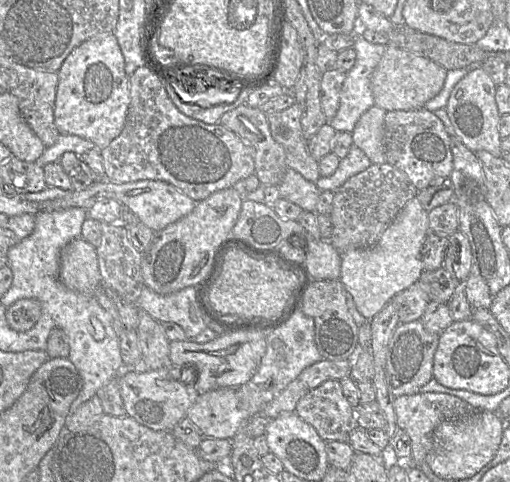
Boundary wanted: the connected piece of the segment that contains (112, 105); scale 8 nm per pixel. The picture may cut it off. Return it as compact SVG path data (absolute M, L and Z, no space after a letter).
M101 34L82 42L64 60L58 76L54 115L60 134L80 136L103 150L122 132L130 103L130 76L125 72L125 60L115 34Z

